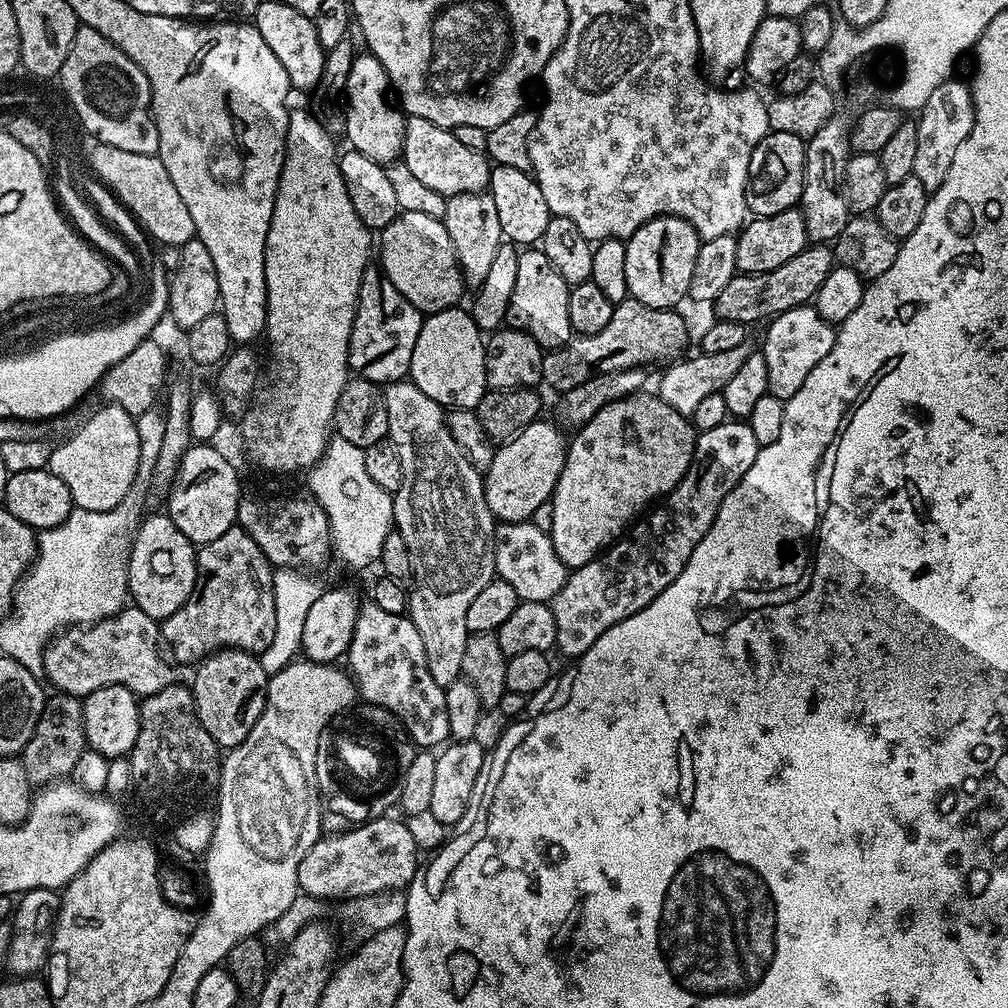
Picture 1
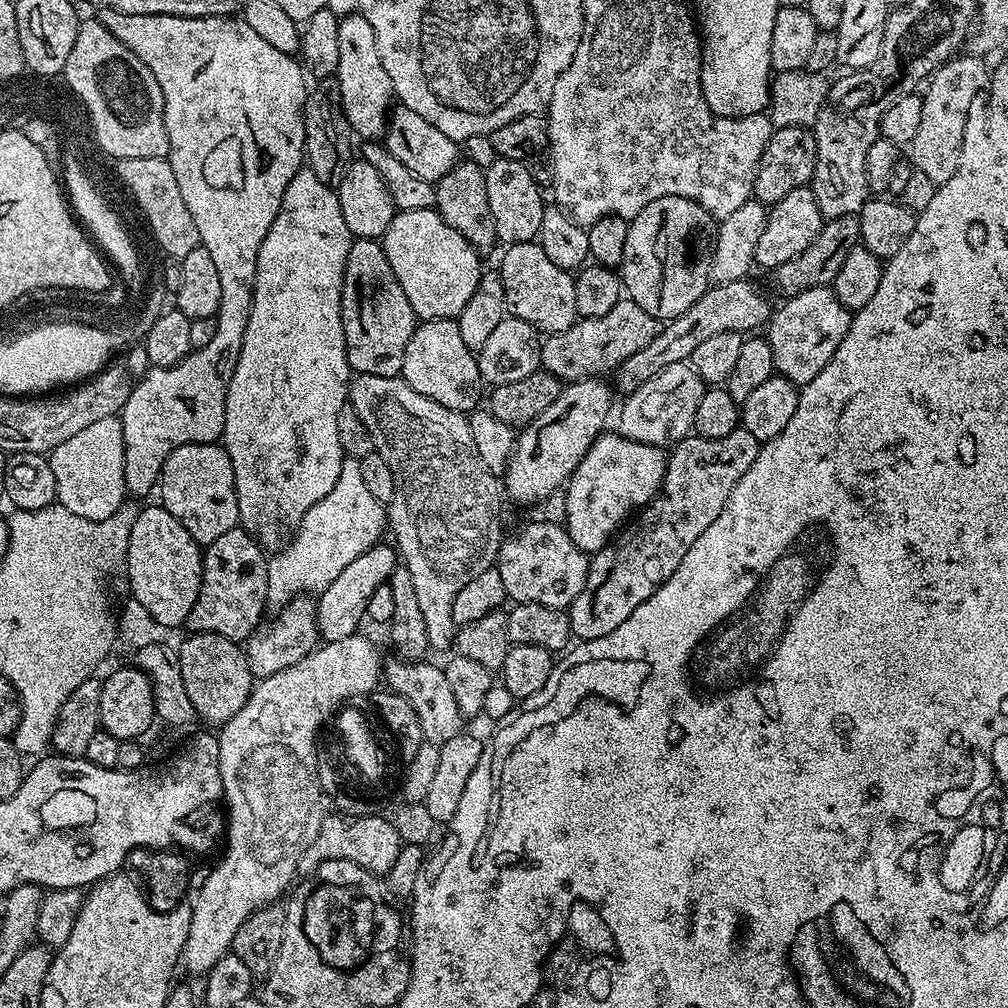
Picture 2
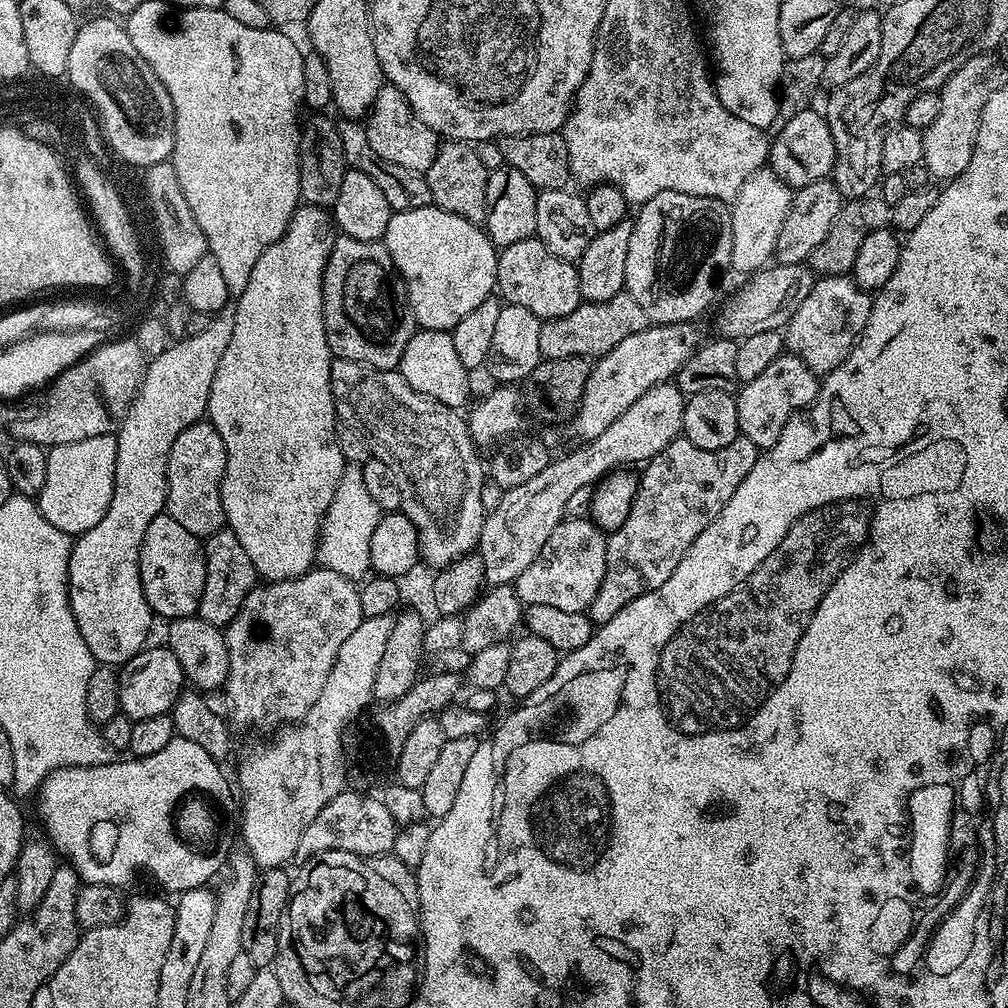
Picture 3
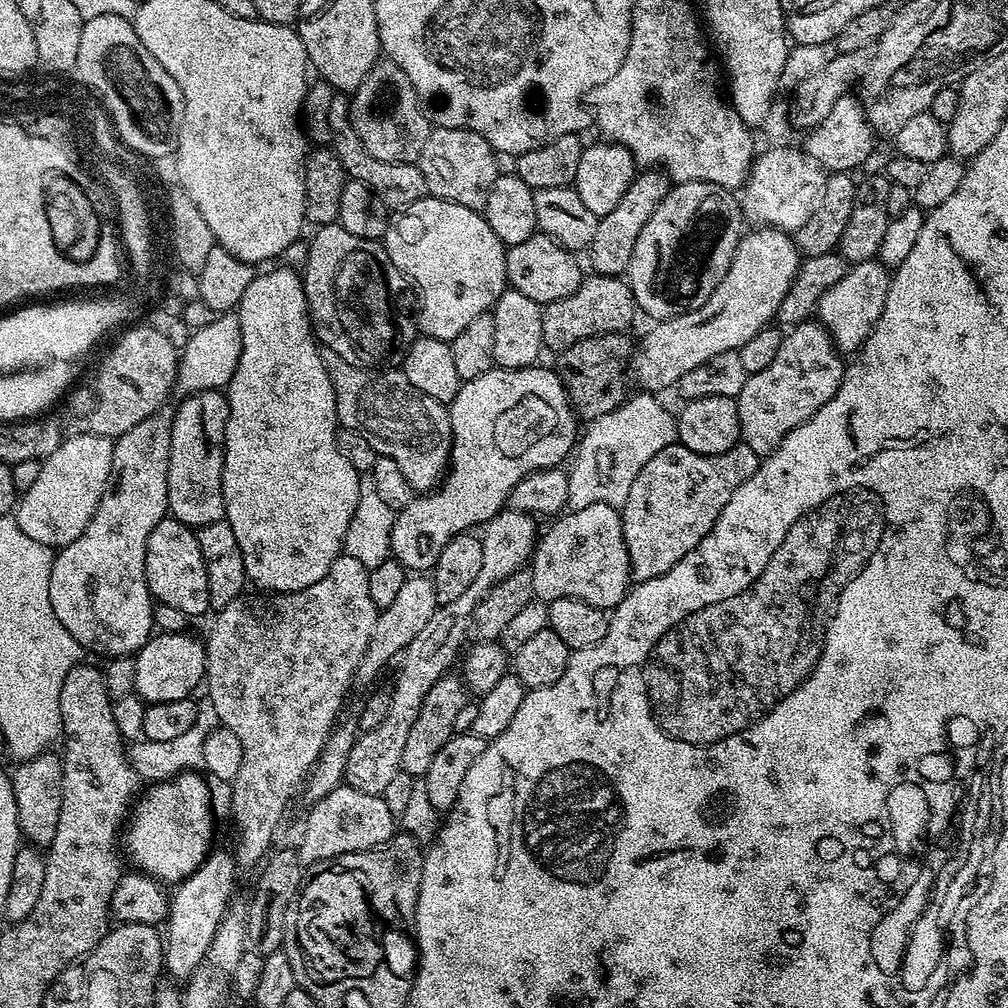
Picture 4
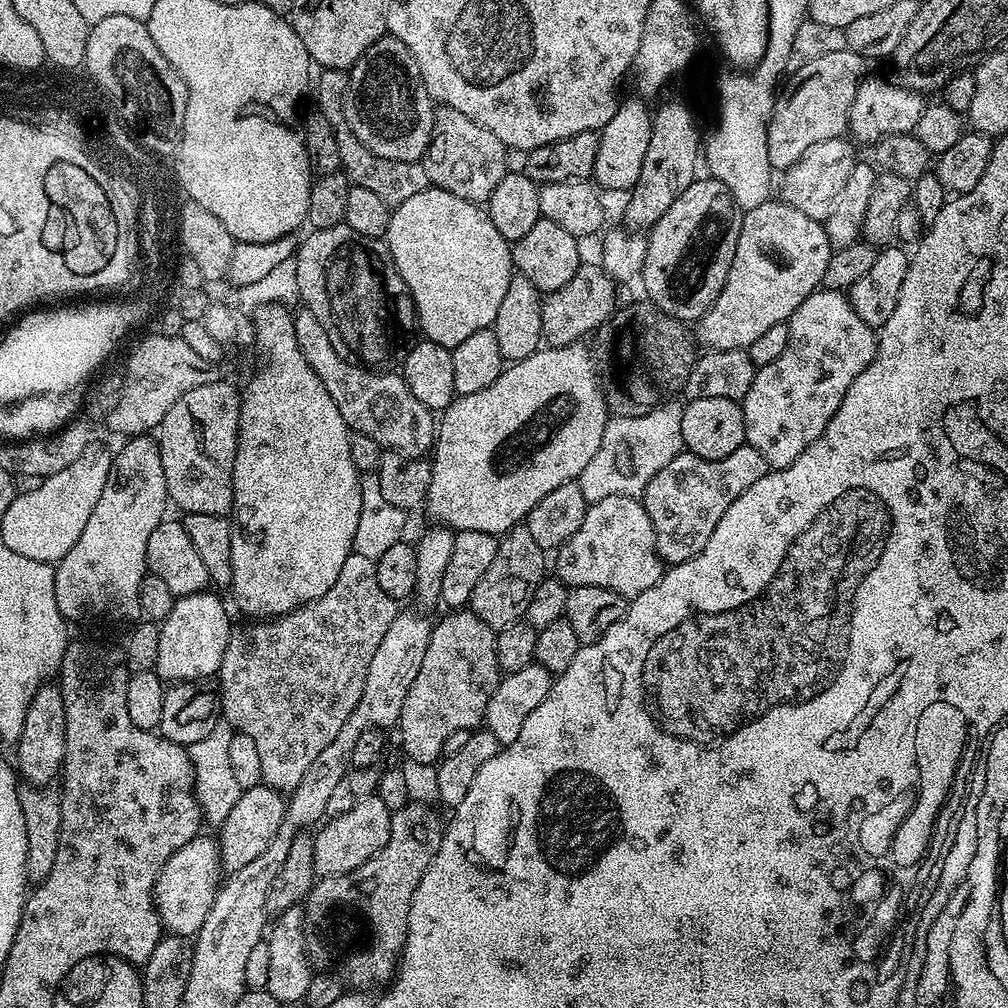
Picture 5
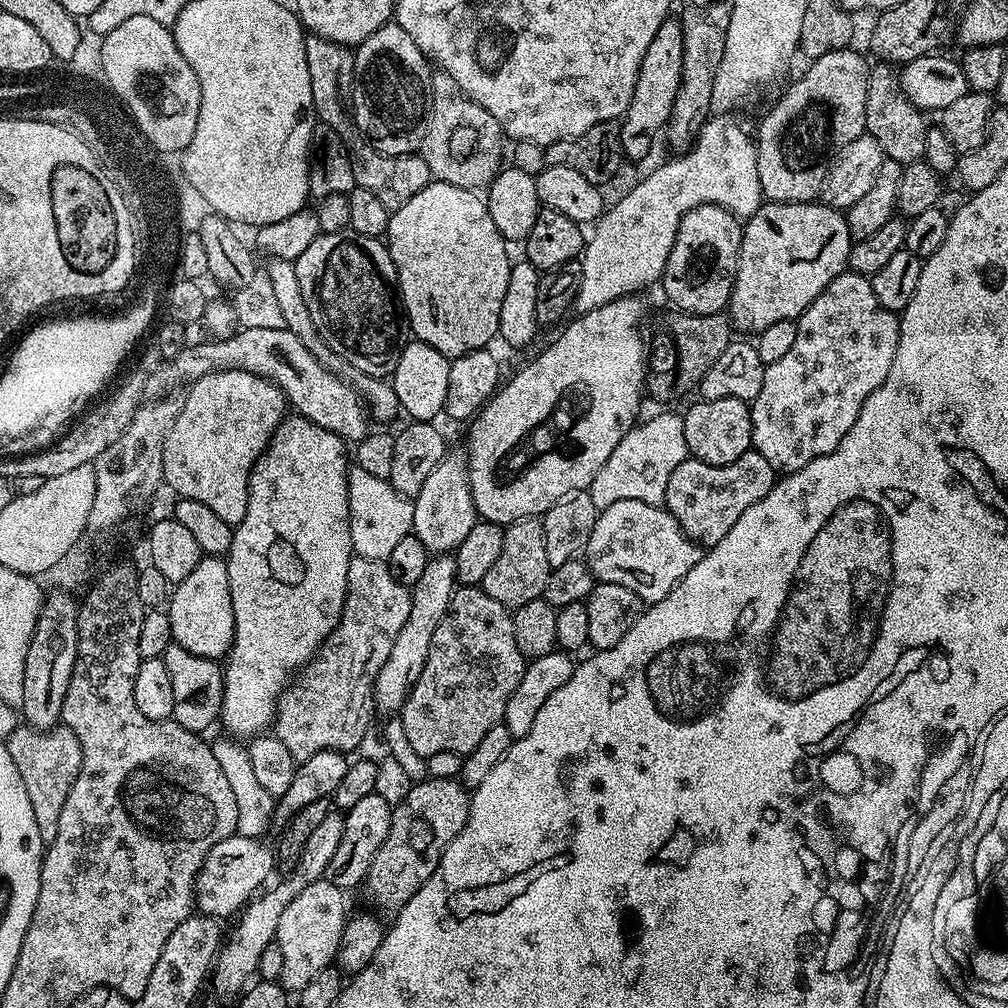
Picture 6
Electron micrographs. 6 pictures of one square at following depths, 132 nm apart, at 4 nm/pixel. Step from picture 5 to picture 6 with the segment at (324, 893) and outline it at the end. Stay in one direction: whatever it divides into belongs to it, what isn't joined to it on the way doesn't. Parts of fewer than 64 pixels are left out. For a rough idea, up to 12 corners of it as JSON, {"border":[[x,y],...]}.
{"border":[[427,778],[393,807],[362,892],[400,912],[466,826],[469,789]]}

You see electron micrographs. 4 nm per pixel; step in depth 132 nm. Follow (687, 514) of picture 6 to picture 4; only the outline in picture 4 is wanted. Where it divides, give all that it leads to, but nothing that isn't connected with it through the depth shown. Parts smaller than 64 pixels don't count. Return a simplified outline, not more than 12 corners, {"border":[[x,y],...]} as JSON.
{"border":[[679,442],[642,466],[620,512],[633,581],[710,534],[761,459]]}

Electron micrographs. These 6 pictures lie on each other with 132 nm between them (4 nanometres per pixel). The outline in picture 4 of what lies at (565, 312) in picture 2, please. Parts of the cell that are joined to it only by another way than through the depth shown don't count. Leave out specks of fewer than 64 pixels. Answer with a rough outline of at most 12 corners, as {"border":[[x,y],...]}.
{"border":[[534,234],[505,251],[508,284],[542,306],[583,282],[577,253]]}

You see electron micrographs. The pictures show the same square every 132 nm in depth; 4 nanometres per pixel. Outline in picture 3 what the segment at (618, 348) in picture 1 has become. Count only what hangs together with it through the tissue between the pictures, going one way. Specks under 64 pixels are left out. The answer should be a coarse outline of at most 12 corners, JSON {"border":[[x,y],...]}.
{"border":[[627,291],[543,321],[545,360],[599,358],[649,327]]}

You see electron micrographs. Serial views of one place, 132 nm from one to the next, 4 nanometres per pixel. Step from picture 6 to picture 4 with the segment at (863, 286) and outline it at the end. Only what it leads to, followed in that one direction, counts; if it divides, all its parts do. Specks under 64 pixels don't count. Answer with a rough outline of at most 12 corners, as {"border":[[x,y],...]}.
{"border":[[795,325],[734,398],[762,458],[838,394],[845,357]]}

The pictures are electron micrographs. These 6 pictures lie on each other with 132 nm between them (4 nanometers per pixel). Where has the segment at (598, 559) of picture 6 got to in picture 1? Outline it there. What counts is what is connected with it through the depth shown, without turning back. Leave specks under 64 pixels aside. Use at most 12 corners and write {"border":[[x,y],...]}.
{"border":[[535,522],[497,523],[496,576],[551,602],[569,569]]}

